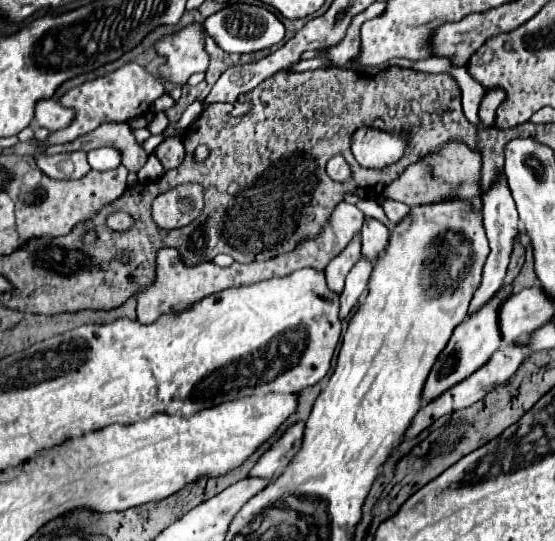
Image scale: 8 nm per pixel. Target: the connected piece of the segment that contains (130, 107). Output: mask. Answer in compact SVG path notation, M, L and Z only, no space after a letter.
M128 62L124 66L120 66L118 70L104 74L100 78L88 80L80 86L70 88L64 96L58 98L60 104L64 104L66 108L74 108L74 118L72 124L68 124L68 128L62 128L60 132L50 132L50 136L44 142L32 140L36 146L52 146L52 144L64 144L70 142L86 132L92 132L94 128L98 128L102 122L128 122L136 116L142 116L148 112L148 108L154 104L156 98L160 98L164 94L164 86L162 82L148 74L142 66Z

